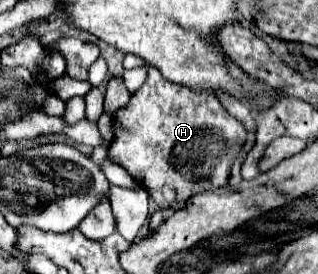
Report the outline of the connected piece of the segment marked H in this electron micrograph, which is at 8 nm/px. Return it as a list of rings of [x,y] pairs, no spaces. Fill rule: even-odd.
[[[149,67],[147,83],[133,93],[129,107],[119,109],[113,117],[113,131],[115,139],[111,141],[109,157],[123,165],[131,173],[131,177],[149,191],[149,195],[161,209],[175,211],[183,209],[191,195],[201,193],[203,189],[211,189],[205,187],[207,183],[211,183],[213,189],[225,187],[231,177],[233,161],[239,157],[247,141],[247,133],[241,121],[229,115],[215,95],[211,95],[209,91],[191,91],[189,87],[171,83],[163,79],[163,75],[159,75],[159,69],[155,67]]]

